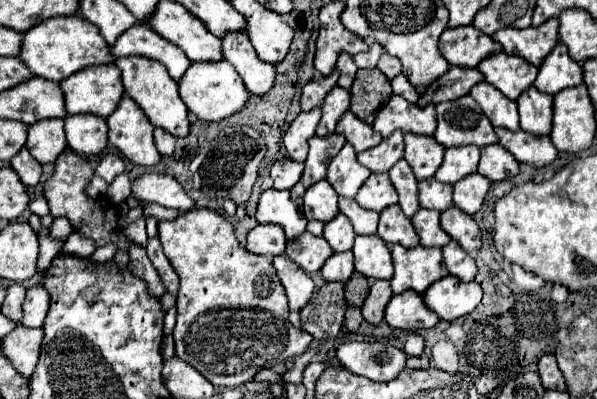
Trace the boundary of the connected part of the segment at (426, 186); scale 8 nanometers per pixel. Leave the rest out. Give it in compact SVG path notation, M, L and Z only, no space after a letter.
M435 179L419 181L419 203L425 209L445 211L453 205L453 187Z

